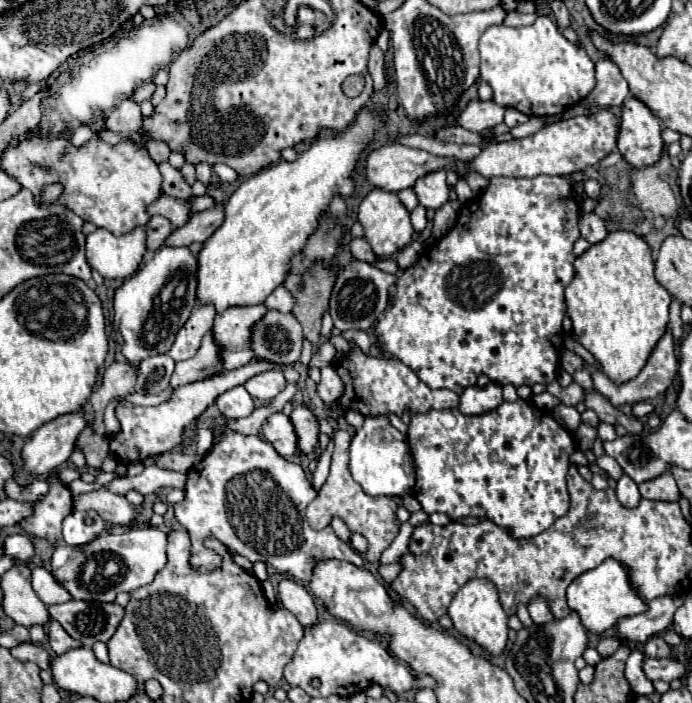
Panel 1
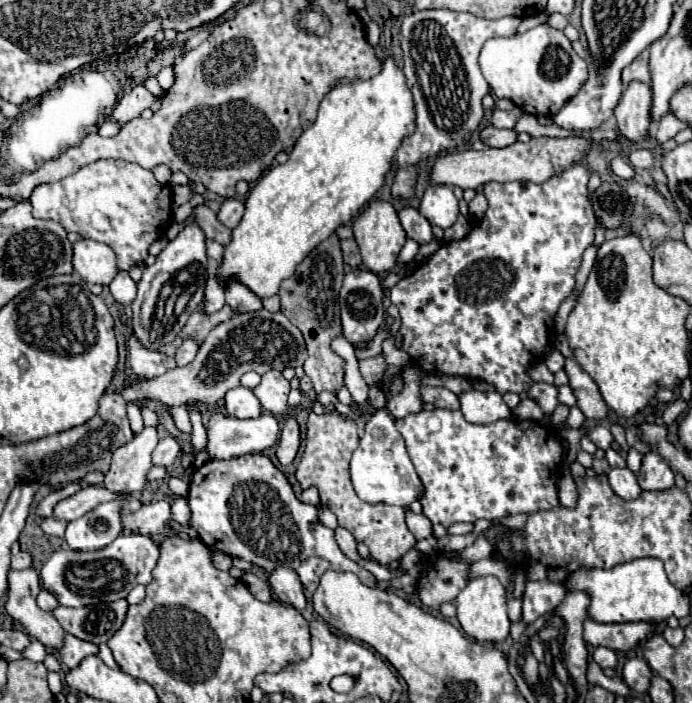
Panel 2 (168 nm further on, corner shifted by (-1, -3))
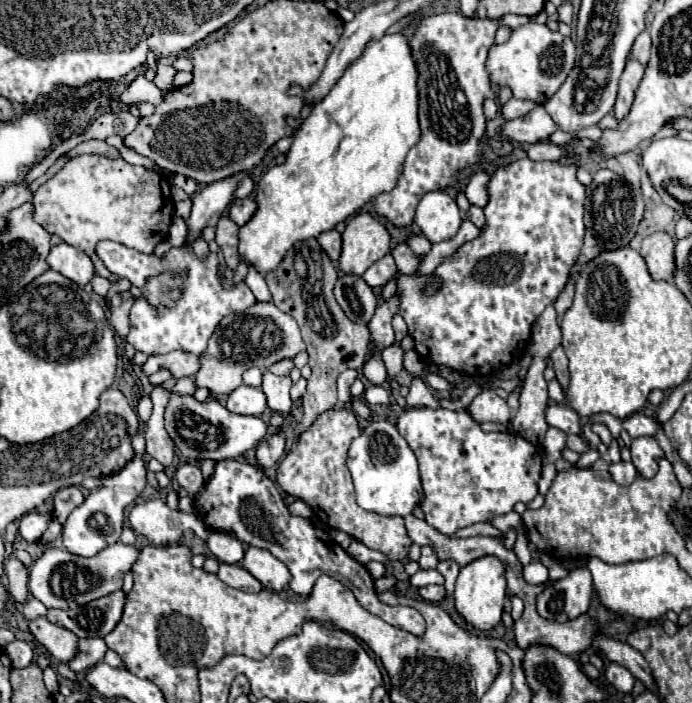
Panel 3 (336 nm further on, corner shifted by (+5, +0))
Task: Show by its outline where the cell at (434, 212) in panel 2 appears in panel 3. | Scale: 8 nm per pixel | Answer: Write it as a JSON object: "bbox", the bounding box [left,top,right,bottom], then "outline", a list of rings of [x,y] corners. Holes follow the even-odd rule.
{"bbox":[415,190,463,244],"outline":[[[443,190],[427,192],[415,212],[415,224],[431,244],[451,240],[457,234],[461,222],[463,218],[457,202]]]}

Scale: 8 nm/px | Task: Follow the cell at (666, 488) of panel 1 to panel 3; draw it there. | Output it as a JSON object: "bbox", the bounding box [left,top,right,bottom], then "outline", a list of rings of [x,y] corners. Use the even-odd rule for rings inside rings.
{"bbox":[631,436,665,478],"outline":[[[639,436],[631,440],[631,456],[633,464],[643,478],[653,478],[657,472],[659,460],[665,456],[661,446],[651,436]]]}

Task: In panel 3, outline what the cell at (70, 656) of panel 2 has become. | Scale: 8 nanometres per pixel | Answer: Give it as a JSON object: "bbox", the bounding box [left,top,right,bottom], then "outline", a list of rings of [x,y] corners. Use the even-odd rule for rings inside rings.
{"bbox":[69,638,107,672],"outline":[[[85,638],[79,642],[79,654],[69,662],[69,668],[73,672],[87,670],[103,660],[107,652],[107,644],[103,638]]]}

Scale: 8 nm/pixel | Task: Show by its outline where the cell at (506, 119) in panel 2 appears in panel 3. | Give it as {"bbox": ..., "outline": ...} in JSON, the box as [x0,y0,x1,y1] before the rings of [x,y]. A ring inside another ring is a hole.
{"bbox":[503,98,541,120],"outline":[[[511,98],[511,100],[503,106],[503,116],[505,116],[505,120],[513,120],[513,118],[519,118],[519,116],[525,116],[527,112],[531,112],[531,110],[537,108],[537,106],[541,106],[541,102]]]}

